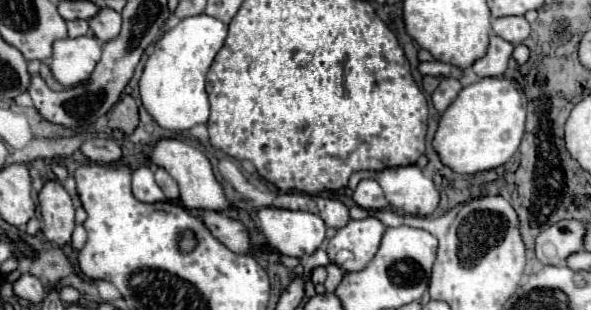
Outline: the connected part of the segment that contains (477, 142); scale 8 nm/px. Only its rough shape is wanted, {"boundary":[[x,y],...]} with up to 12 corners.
{"boundary":[[486,78],[442,114],[434,148],[458,174],[506,164],[526,96]]}

